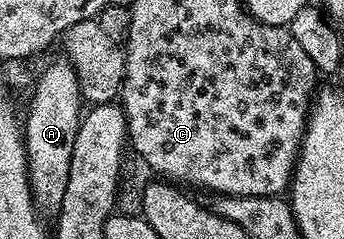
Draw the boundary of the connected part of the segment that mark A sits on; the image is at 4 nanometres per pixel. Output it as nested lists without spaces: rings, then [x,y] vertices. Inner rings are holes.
[[[66,57],[59,58],[37,76],[32,103],[28,106],[28,119],[25,117],[22,122],[32,203],[44,216],[55,216],[62,208],[66,180],[70,180],[70,156],[74,156],[74,140],[82,117],[78,76]]]

